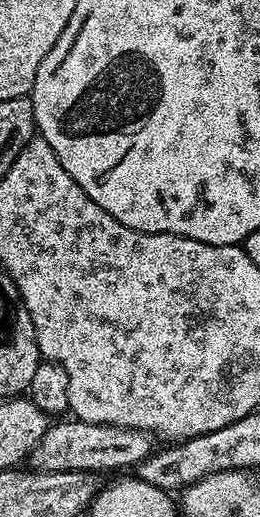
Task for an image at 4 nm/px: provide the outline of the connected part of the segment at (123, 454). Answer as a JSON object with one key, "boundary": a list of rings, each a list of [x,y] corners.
{"boundary":[[[59,420],[59,422],[50,425],[47,429],[45,436],[41,436],[41,440],[37,440],[37,444],[32,448],[29,455],[29,466],[30,469],[40,470],[41,472],[85,472],[86,474],[93,474],[96,476],[103,476],[106,470],[123,470],[126,466],[131,466],[131,468],[138,467],[140,462],[144,460],[153,453],[153,443],[152,435],[147,434],[144,430],[134,430],[133,428],[121,428],[120,426],[110,426],[109,424],[89,424],[88,422],[80,422],[78,420],[70,420],[71,422],[63,422],[67,420]]]}

